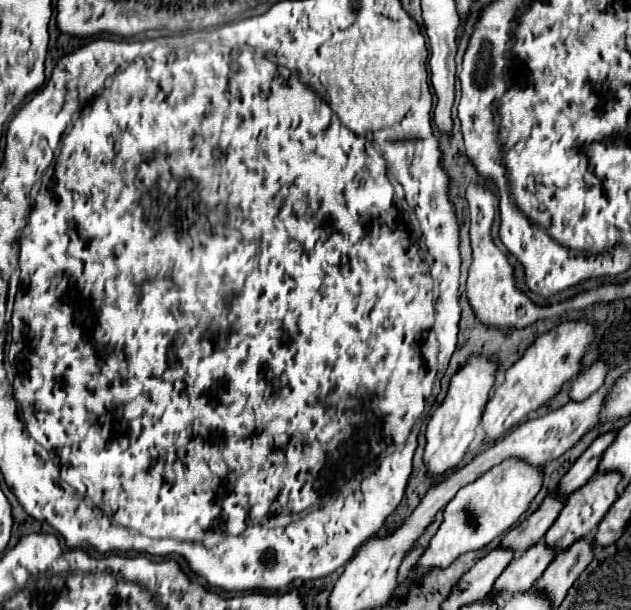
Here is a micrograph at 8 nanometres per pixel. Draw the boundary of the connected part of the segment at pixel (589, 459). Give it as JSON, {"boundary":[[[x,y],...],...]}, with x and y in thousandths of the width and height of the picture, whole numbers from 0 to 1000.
{"boundary":[[[962,707],[956,713],[949,713],[937,730],[933,736],[908,759],[908,766],[899,772],[899,779],[889,785],[886,792],[886,808],[889,811],[902,811],[905,805],[924,798],[937,779],[946,775],[946,766],[949,766],[949,752],[956,746],[956,739],[968,730],[968,720],[975,720],[975,710],[971,707]]]}

